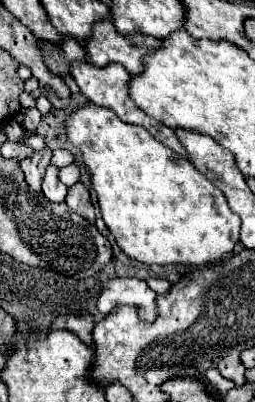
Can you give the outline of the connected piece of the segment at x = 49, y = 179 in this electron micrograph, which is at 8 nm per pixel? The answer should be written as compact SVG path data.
M48 166L46 174L44 174L44 182L42 182L42 192L50 202L64 202L68 188L60 182L58 178L58 168L56 166Z

